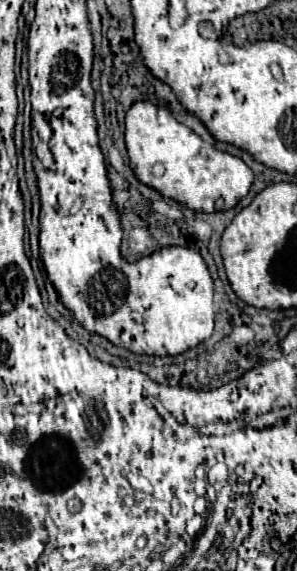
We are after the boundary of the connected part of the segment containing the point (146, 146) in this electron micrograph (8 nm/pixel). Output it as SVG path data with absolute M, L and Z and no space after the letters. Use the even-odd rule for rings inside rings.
M139 100L127 110L125 144L131 168L143 184L197 212L215 212L217 198L223 198L225 208L233 208L243 196L247 196L253 184L253 172L239 156L227 154L201 140L191 128L177 122L171 110L159 108L149 100ZM157 162L165 166L161 178L151 172Z

